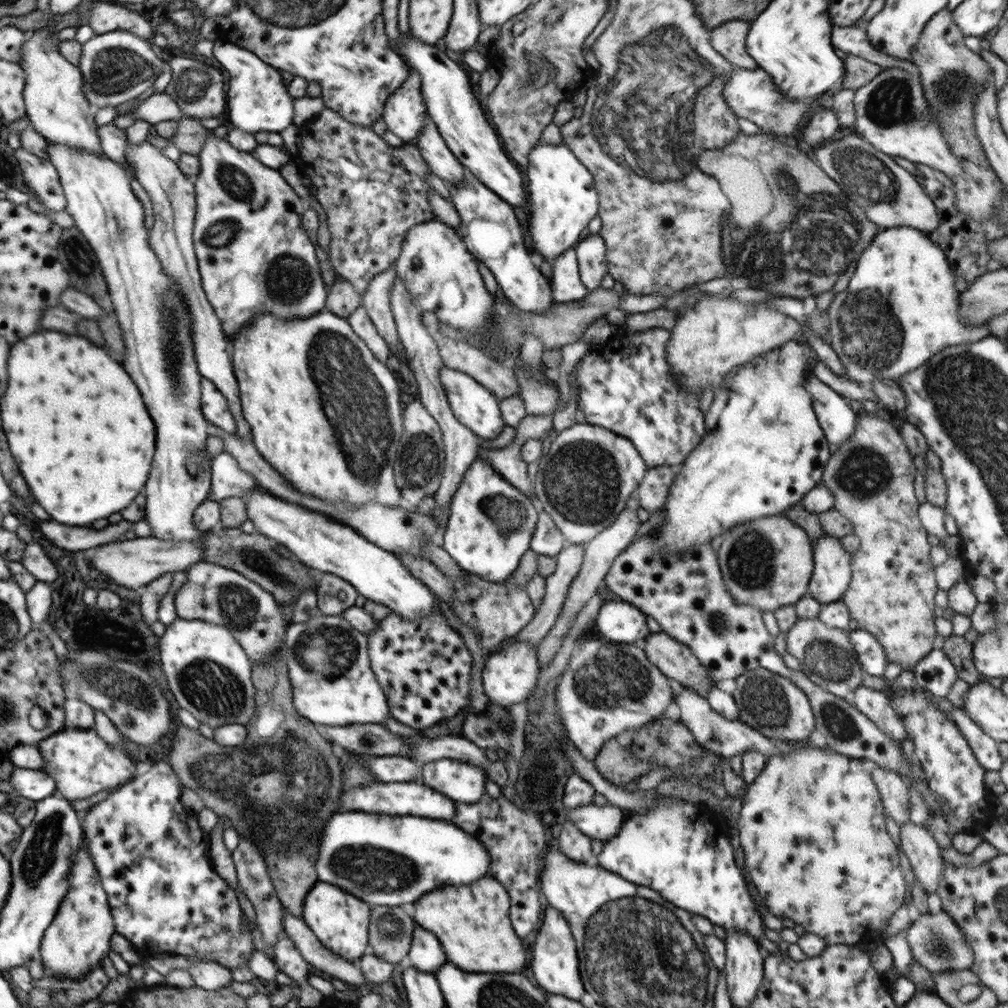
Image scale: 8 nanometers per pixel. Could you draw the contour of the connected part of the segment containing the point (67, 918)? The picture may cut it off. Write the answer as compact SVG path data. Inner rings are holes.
M88 841L82 843L82 850L78 850L78 858L74 858L73 865L74 878L69 878L70 894L66 902L62 901L54 921L44 931L39 955L45 970L50 969L53 976L78 980L84 978L93 967L100 966L104 956L108 956L116 922L112 907L108 906L107 894L96 870L93 854L89 852Z

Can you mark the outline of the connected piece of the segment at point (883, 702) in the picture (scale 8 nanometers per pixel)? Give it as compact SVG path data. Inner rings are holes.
M862 684L855 690L853 706L865 714L888 738L902 741L907 730L886 691L877 691Z

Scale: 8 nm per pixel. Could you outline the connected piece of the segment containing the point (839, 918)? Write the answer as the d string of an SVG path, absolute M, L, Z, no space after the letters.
M802 747L786 755L770 756L765 767L750 783L744 795L740 818L737 820L740 845L748 866L749 878L758 889L768 911L778 919L785 917L791 919L796 925L802 926L805 932L811 932L824 940L827 945L856 945L861 941L870 941L876 938L876 932L886 929L888 921L905 901L906 883L902 873L898 870L898 848L890 834L886 831L885 808L883 806L878 788L874 785L872 776L866 775L862 767L864 759L844 756L828 747Z

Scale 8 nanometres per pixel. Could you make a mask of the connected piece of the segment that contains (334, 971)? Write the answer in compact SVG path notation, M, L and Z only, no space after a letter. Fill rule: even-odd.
M285 912L283 922L283 932L293 940L296 950L301 952L308 964L347 984L366 983L358 962L348 962L328 950L304 923L303 918L296 918L290 912Z

